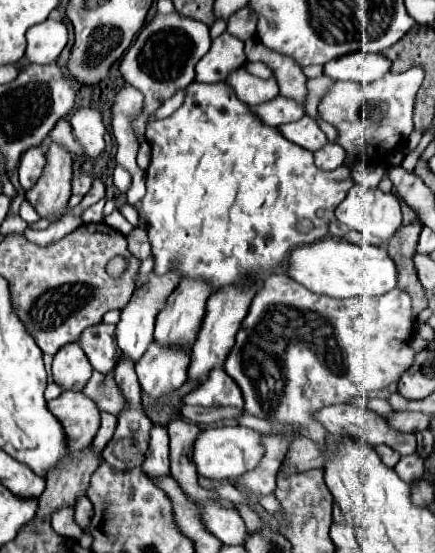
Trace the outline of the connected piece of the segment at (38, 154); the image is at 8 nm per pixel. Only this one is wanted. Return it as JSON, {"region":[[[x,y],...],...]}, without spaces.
{"region":[[[30,148],[22,154],[20,184],[24,190],[30,190],[38,182],[38,176],[42,176],[44,166],[46,166],[46,156],[42,148]]]}

